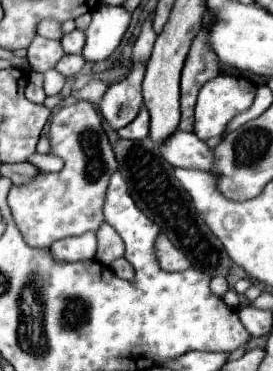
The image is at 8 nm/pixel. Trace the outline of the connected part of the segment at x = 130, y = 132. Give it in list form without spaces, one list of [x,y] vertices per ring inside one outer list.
[[[142,107],[140,113],[138,113],[138,117],[128,127],[120,129],[118,133],[124,139],[134,139],[136,141],[136,139],[144,139],[148,135],[148,127],[150,127],[150,115],[148,115],[148,109]]]

